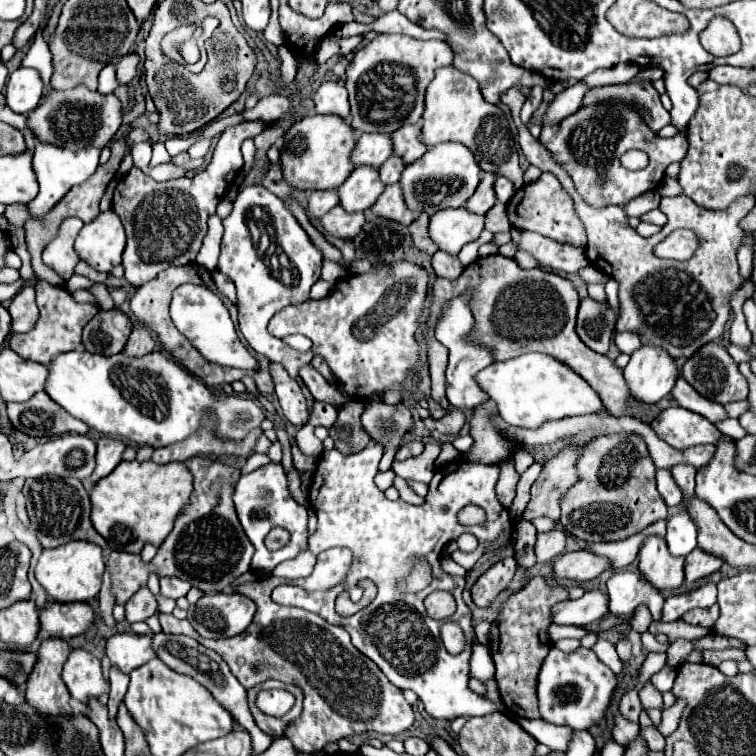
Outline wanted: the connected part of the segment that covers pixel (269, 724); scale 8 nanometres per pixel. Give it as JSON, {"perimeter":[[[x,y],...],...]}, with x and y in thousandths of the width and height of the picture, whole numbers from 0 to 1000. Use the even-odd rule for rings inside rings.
{"perimeter":[[[354,899],[354,902],[349,902],[349,905],[341,905],[341,907],[336,907],[336,910],[327,913],[327,927],[329,939],[339,959],[348,968],[360,975],[365,972],[376,972],[377,962],[384,955],[389,955],[389,950],[394,950],[394,947],[397,947],[397,942],[399,942],[399,913],[397,913],[397,910],[392,910],[389,905],[370,905],[370,902]],[[357,907],[360,907],[360,910],[362,910],[362,907],[370,907],[370,910],[373,910],[373,907],[376,907],[376,913],[381,913],[381,915],[392,923],[392,931],[384,937],[381,943],[370,950],[354,948],[351,944],[347,944],[347,942],[344,942],[337,934],[337,925],[341,913],[357,910]]]}

